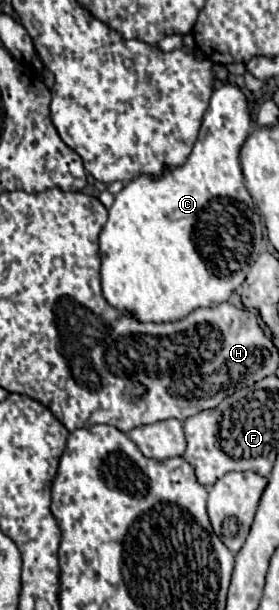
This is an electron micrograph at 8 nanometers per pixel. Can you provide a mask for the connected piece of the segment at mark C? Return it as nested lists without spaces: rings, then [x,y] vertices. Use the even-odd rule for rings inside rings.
[[[225,82],[219,90],[213,92],[213,96],[209,100],[209,106],[207,106],[205,116],[203,116],[199,138],[197,138],[191,154],[187,156],[187,160],[181,166],[177,166],[177,168],[165,166],[163,168],[163,174],[159,178],[153,178],[149,174],[141,174],[139,178],[135,178],[129,184],[125,184],[123,190],[115,196],[115,202],[109,208],[109,220],[107,220],[107,224],[105,224],[105,228],[103,228],[101,236],[99,236],[101,288],[103,288],[105,300],[111,306],[115,306],[117,310],[129,310],[129,312],[133,312],[133,316],[139,318],[141,322],[175,322],[179,318],[185,318],[191,310],[195,310],[199,306],[213,306],[213,304],[219,304],[219,302],[229,300],[229,296],[233,294],[233,290],[243,284],[249,268],[253,266],[253,262],[259,256],[261,246],[263,246],[261,218],[255,212],[255,204],[253,204],[251,194],[243,186],[243,172],[241,172],[241,166],[239,166],[239,146],[243,146],[243,142],[245,142],[245,138],[247,138],[249,132],[251,132],[249,102],[247,102],[245,94],[237,86]]]

